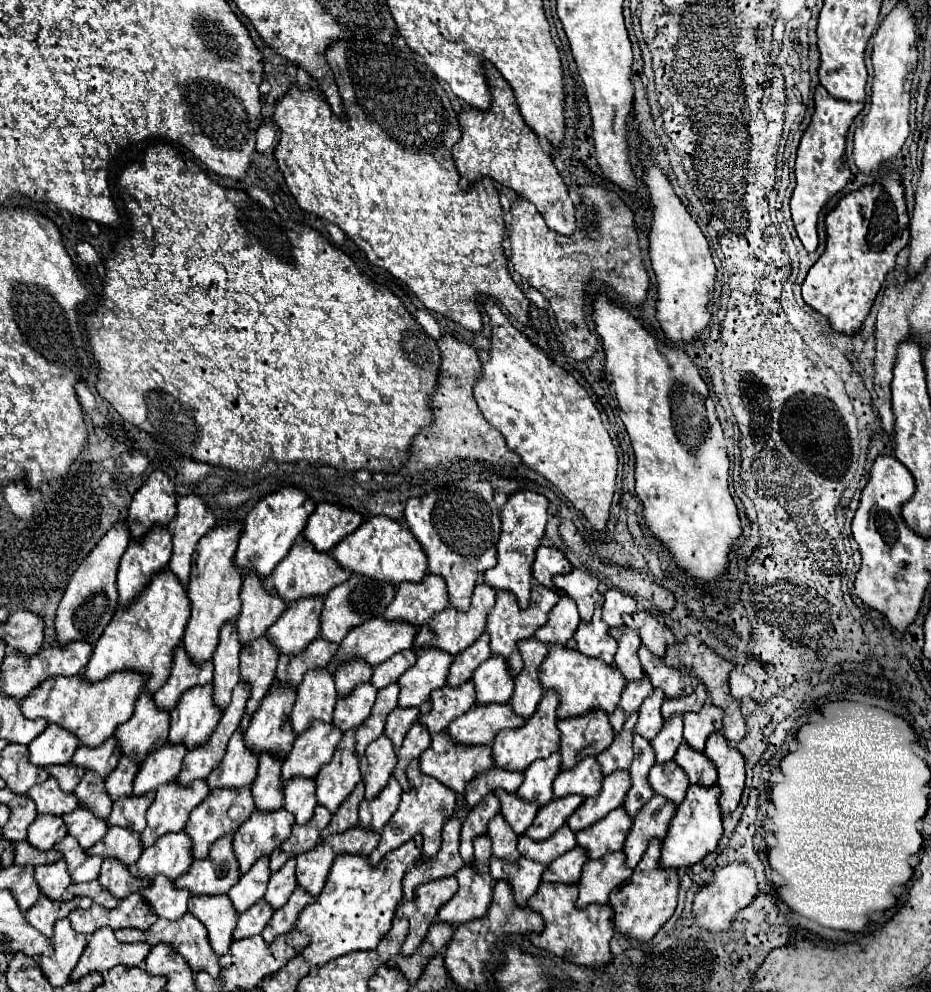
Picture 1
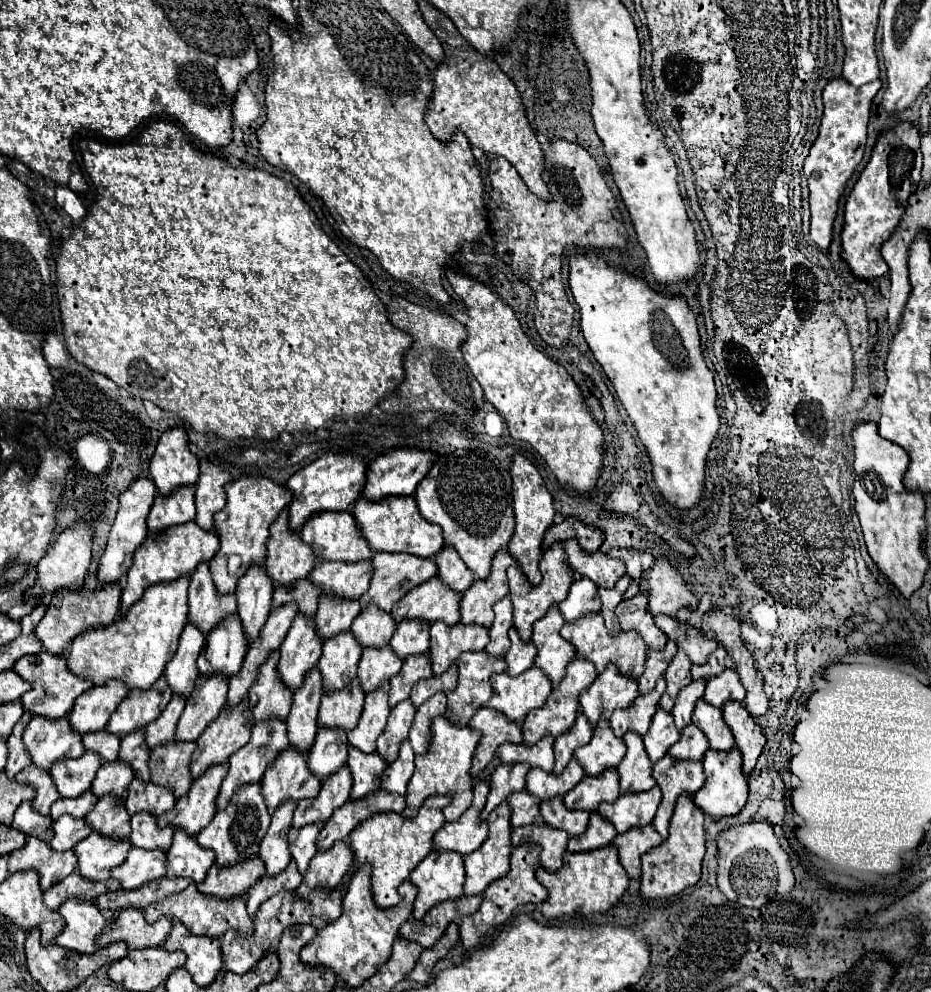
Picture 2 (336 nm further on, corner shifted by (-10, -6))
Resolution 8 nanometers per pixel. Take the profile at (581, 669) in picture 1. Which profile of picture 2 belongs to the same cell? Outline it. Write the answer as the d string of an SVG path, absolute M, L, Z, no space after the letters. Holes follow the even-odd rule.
M586 613L580 619L576 619L574 623L566 623L560 633L564 639L568 639L576 647L576 653L580 657L590 659L596 665L598 673L604 671L608 663L616 663L620 667L620 671L630 677L638 677L644 671L646 651L648 651L648 645L644 643L644 639L636 631L620 631L618 635L608 633L600 613Z

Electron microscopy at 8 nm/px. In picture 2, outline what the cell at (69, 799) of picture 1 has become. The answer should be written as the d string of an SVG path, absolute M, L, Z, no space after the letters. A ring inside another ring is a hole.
M86 751L78 759L58 759L50 775L62 797L78 797L90 789L102 761L94 751Z

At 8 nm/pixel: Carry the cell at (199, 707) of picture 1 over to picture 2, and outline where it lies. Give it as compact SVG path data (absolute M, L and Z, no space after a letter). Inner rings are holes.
M230 615L210 635L206 635L206 643L198 657L198 669L202 675L222 673L232 677L240 671L242 659L248 651L248 639L238 615Z

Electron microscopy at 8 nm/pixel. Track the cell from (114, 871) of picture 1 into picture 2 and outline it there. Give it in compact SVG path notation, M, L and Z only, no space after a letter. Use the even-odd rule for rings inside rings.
M136 813L132 817L132 845L142 847L142 849L152 849L152 847L162 847L170 849L172 843L172 825L168 823L164 829L158 827L158 819L150 813Z

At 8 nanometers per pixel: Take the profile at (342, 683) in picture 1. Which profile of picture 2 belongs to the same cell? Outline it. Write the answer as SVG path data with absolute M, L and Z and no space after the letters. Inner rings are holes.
M368 605L352 623L352 631L362 647L384 647L396 631L396 621L390 613Z

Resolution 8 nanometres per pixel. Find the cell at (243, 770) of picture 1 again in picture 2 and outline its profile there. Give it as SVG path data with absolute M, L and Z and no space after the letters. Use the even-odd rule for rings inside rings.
M274 651L274 655L268 655L266 663L262 665L262 671L258 671L254 687L250 687L248 697L252 707L252 723L274 717L278 719L288 717L292 693L278 675L278 651Z

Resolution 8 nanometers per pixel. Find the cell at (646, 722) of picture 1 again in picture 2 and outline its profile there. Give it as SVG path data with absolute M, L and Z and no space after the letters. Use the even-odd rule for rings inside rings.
M678 649L678 653L670 661L670 667L664 673L664 679L666 679L666 685L668 687L666 687L666 691L664 691L662 699L660 699L662 709L670 711L672 705L674 705L674 699L676 699L678 691L692 681L690 667L692 667L692 661L688 659L688 655L682 649Z

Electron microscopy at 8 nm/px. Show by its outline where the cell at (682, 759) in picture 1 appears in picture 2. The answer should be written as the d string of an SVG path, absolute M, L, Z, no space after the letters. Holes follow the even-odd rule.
M704 699L696 701L696 709L692 713L692 723L704 731L704 735L710 741L710 749L716 751L726 751L730 747L734 747L734 735L730 733L728 725L724 723L722 717L722 709L712 707L710 703L706 703Z

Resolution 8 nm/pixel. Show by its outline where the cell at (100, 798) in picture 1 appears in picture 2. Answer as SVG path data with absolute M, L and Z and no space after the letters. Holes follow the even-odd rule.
M132 731L130 735L122 737L118 759L124 763L130 763L134 767L134 773L140 779L144 779L144 781L150 779L150 767L148 767L150 747L144 741L144 731Z

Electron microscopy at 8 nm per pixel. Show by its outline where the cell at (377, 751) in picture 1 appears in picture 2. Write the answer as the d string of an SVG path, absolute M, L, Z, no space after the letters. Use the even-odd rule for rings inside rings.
M410 699L406 701L400 701L392 711L390 711L390 717L388 717L388 725L386 729L382 731L382 735L378 737L378 753L388 761L392 763L398 755L398 749L400 749L400 743L408 737L408 729L410 729L410 723L414 719L414 713L416 713L416 707L412 705Z

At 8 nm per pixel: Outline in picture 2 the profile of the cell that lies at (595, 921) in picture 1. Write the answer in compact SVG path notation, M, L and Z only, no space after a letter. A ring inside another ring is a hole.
M612 845L594 851L566 853L564 865L558 871L546 871L538 865L536 877L548 889L548 899L542 903L542 913L548 919L564 917L566 913L582 913L584 917L590 917L596 911L606 913L628 889L628 875L618 861L618 851Z

